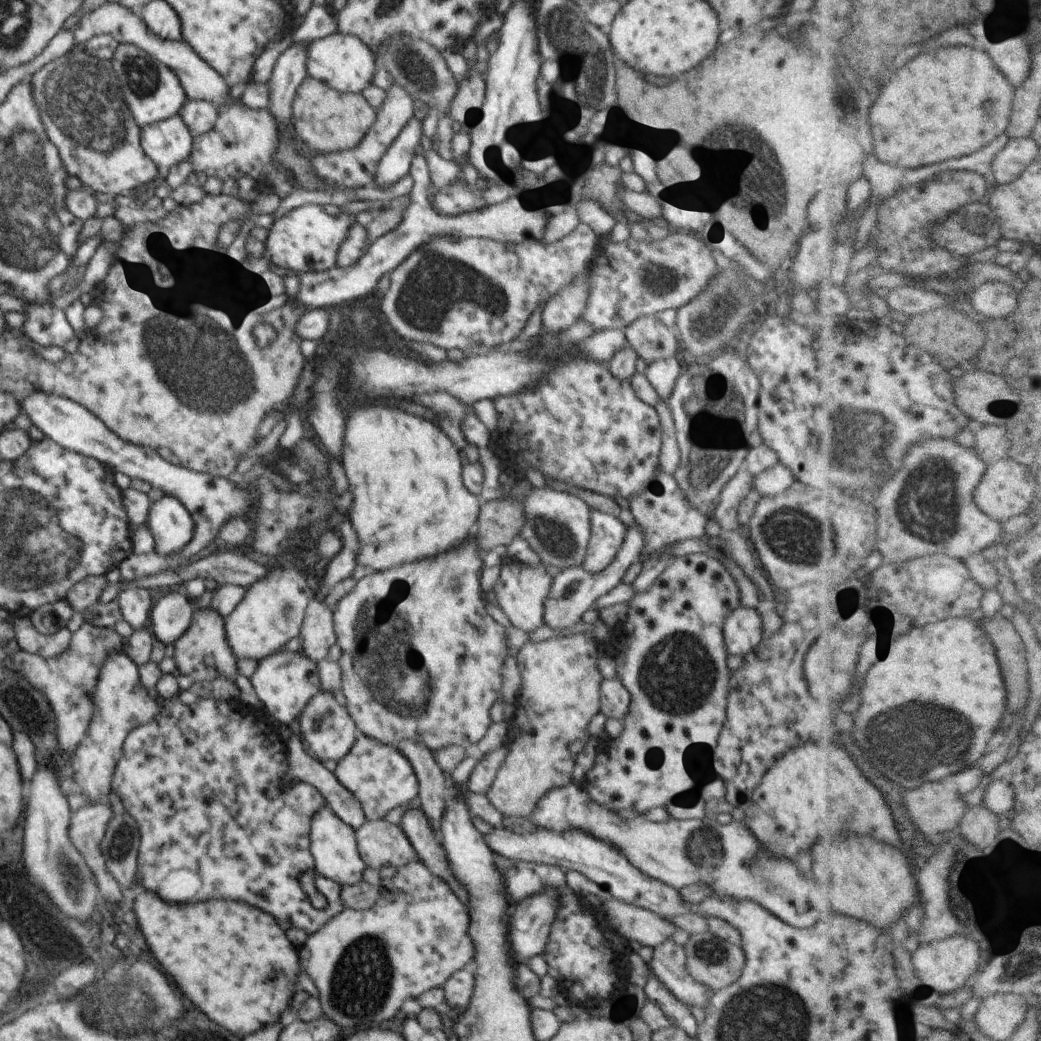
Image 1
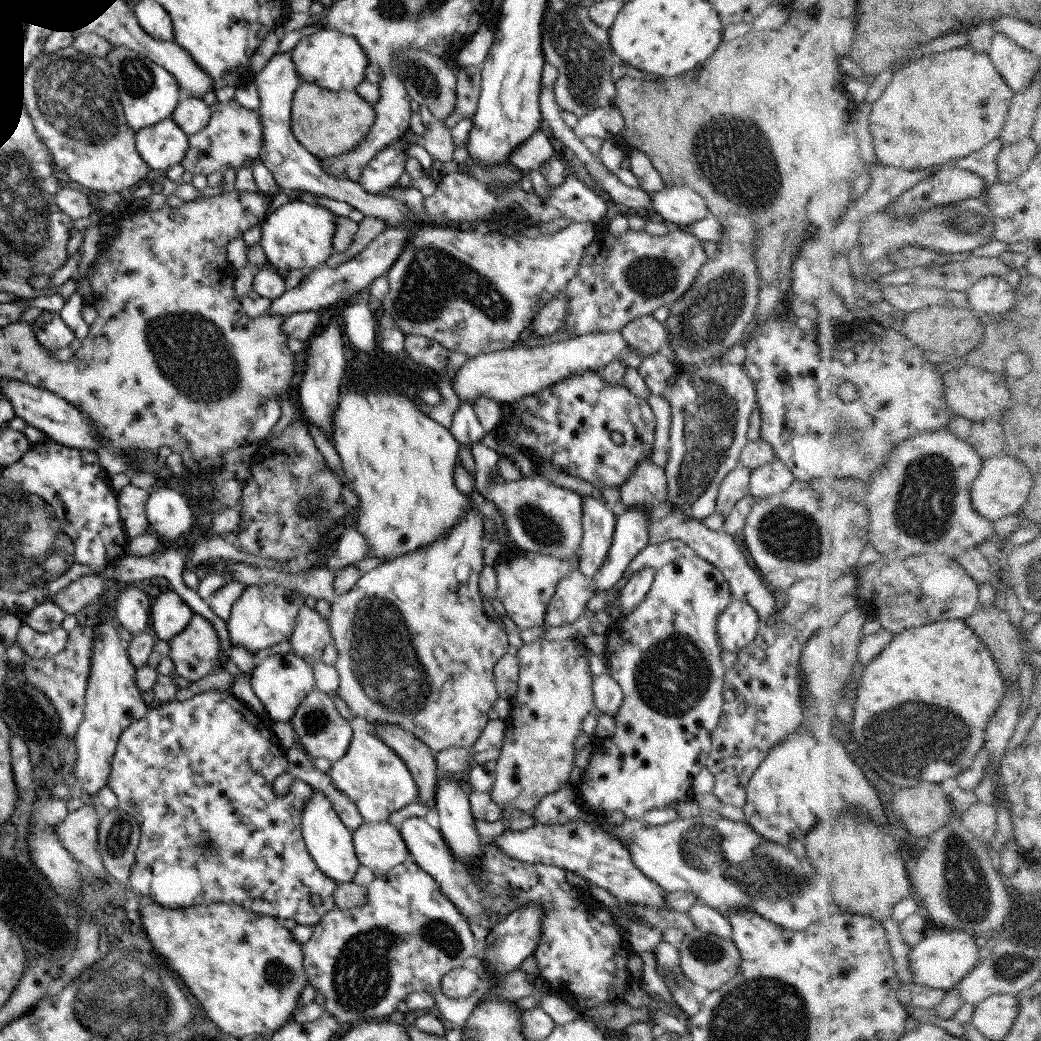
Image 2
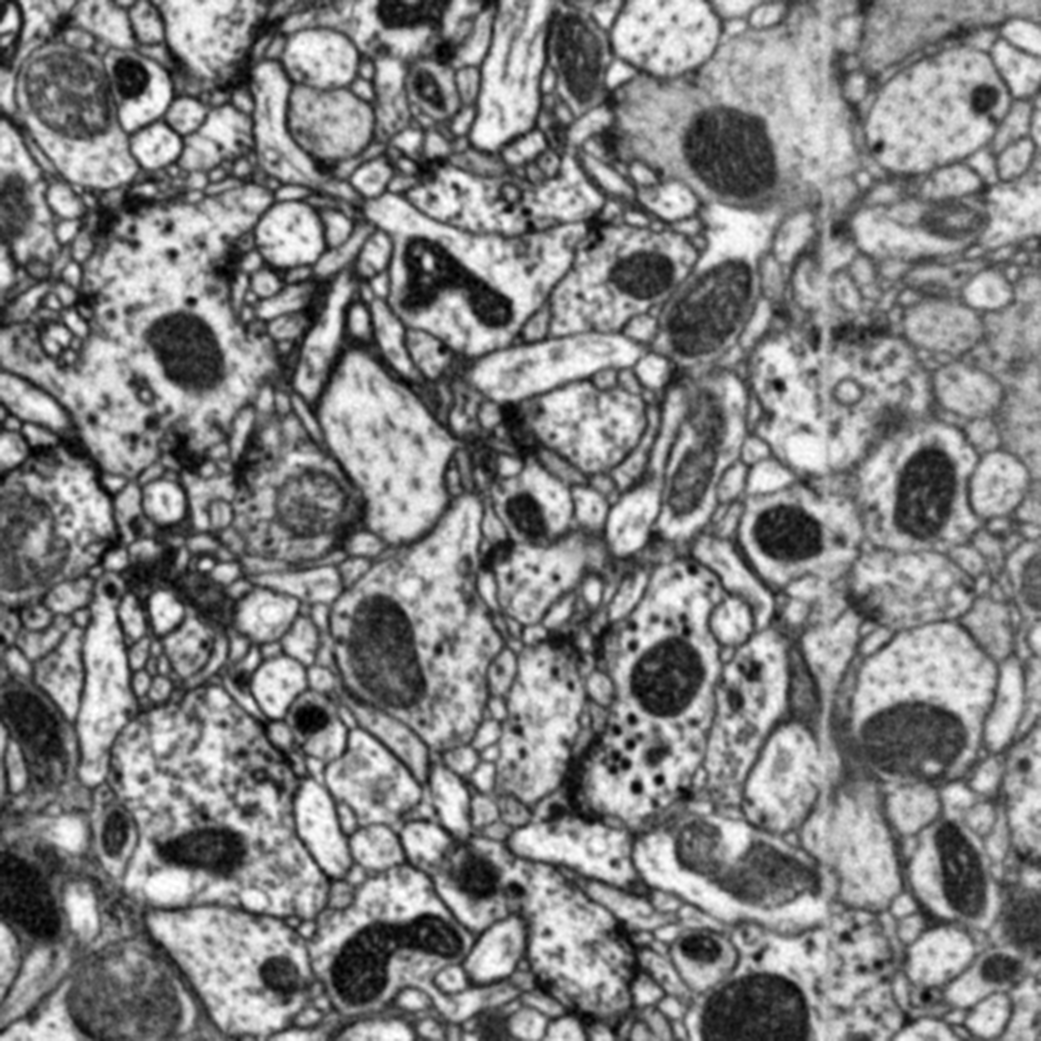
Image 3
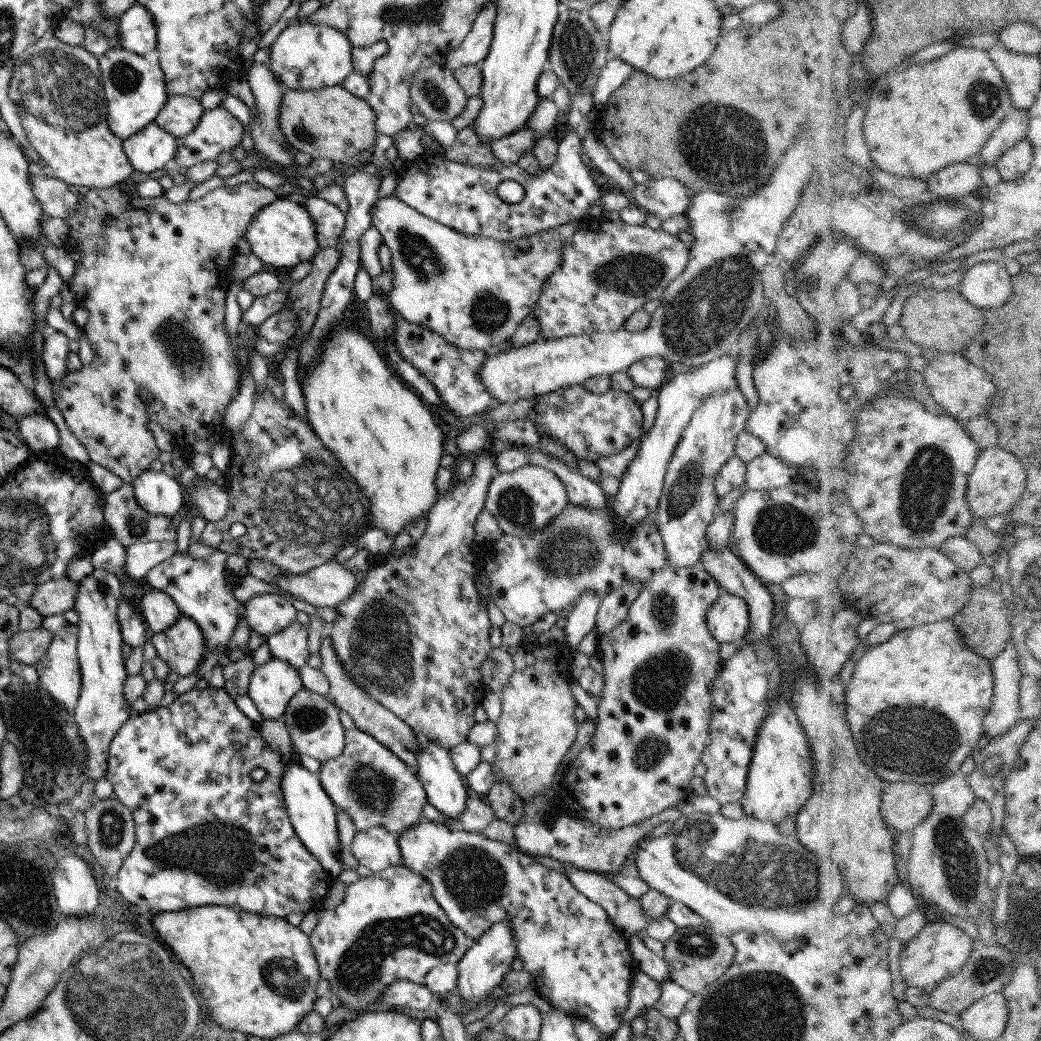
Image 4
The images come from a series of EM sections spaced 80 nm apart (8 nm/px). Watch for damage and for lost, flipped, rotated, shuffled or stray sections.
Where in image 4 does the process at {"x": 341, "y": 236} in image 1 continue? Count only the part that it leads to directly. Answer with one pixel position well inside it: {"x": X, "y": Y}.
{"x": 283, "y": 235}

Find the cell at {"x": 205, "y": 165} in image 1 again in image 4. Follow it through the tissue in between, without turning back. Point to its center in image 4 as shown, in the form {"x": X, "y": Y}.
{"x": 219, "y": 132}

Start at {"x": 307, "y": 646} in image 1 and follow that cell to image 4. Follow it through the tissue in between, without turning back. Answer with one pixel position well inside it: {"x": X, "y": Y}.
{"x": 291, "y": 645}

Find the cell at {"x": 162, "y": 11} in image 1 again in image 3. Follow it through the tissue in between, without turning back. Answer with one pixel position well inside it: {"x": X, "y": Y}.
{"x": 146, "y": 22}

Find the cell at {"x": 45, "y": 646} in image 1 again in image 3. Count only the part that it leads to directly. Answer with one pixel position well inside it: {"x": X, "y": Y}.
{"x": 35, "y": 645}

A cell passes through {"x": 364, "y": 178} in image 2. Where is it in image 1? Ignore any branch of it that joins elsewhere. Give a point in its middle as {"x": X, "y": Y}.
{"x": 397, "y": 163}

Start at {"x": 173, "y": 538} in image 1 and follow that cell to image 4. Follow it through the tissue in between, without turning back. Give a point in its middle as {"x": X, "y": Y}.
{"x": 161, "y": 496}

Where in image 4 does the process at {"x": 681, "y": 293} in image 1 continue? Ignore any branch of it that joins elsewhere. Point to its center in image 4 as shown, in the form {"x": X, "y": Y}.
{"x": 606, "y": 274}

